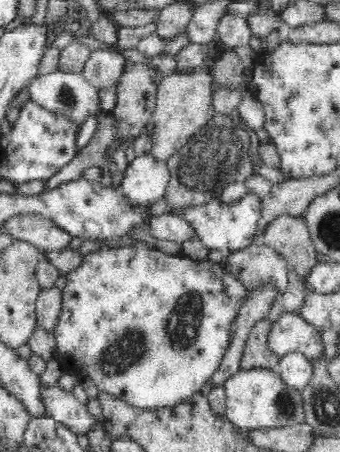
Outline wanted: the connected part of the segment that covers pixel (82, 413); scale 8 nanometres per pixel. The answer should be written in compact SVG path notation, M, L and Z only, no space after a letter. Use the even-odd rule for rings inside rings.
M36 374L36 376L38 376L38 386L40 386L40 402L46 413L52 419L67 425L76 434L86 433L95 423L86 404L82 404L73 392L60 388L58 384L45 385L40 380L41 374Z

